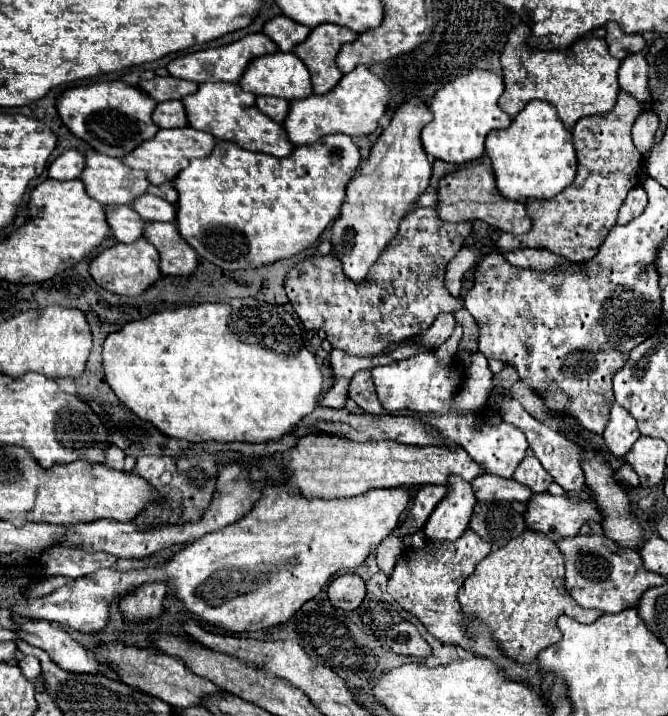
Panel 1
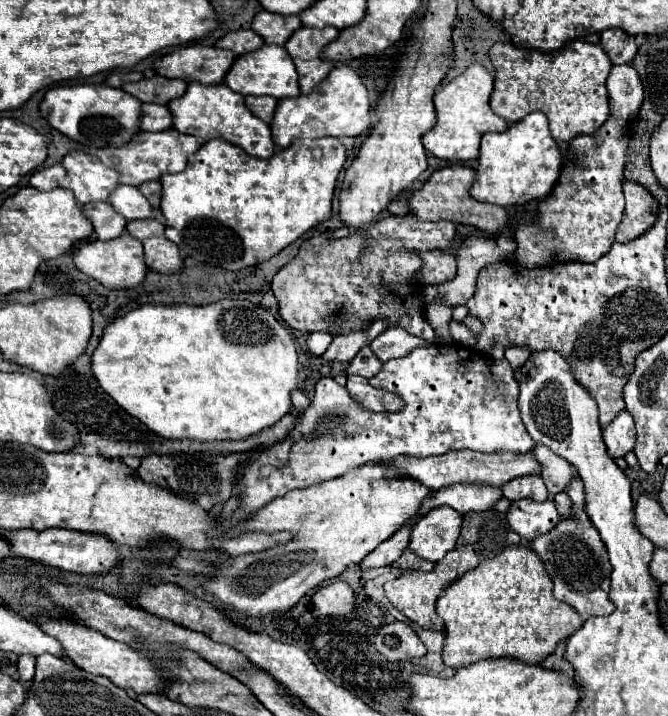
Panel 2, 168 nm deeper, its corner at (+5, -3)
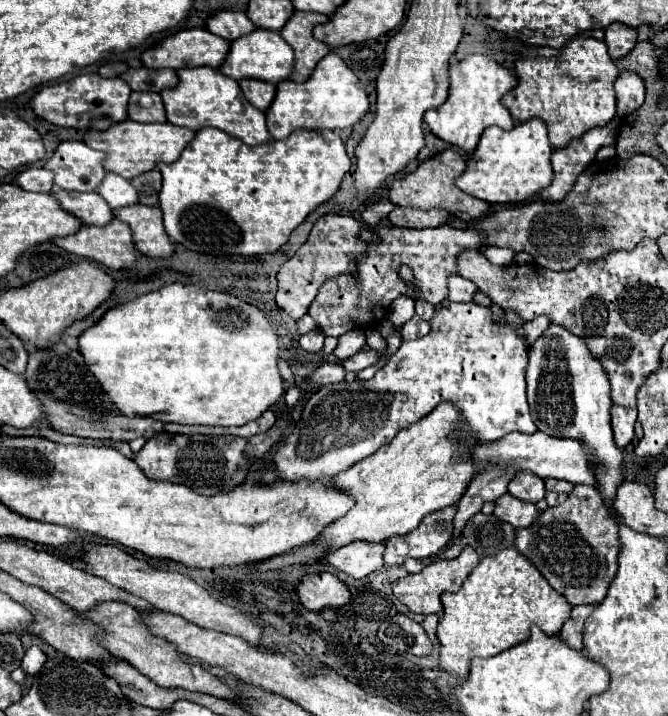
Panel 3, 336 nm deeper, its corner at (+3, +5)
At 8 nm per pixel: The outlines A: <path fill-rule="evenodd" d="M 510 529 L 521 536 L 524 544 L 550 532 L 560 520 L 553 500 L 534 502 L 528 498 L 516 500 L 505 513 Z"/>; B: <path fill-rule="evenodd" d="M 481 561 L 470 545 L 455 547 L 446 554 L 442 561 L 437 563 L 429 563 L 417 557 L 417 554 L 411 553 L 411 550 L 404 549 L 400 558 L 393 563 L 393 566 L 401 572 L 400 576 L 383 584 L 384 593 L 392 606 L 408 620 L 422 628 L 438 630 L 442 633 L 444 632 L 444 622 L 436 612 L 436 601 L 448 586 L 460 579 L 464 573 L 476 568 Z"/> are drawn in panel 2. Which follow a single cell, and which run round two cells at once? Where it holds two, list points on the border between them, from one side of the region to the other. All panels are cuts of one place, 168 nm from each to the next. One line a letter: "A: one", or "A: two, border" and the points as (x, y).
A: one
B: two, border (435, 563), (434, 567), (427, 572), (407, 569), (401, 573)

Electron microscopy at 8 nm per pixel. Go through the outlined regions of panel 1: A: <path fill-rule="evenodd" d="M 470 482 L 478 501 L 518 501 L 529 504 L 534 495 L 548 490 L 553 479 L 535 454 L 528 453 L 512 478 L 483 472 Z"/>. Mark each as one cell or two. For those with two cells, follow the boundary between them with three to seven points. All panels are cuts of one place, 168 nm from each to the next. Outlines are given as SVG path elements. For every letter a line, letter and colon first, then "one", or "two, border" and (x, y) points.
A: two, border (511, 478), (526, 485), (535, 494)

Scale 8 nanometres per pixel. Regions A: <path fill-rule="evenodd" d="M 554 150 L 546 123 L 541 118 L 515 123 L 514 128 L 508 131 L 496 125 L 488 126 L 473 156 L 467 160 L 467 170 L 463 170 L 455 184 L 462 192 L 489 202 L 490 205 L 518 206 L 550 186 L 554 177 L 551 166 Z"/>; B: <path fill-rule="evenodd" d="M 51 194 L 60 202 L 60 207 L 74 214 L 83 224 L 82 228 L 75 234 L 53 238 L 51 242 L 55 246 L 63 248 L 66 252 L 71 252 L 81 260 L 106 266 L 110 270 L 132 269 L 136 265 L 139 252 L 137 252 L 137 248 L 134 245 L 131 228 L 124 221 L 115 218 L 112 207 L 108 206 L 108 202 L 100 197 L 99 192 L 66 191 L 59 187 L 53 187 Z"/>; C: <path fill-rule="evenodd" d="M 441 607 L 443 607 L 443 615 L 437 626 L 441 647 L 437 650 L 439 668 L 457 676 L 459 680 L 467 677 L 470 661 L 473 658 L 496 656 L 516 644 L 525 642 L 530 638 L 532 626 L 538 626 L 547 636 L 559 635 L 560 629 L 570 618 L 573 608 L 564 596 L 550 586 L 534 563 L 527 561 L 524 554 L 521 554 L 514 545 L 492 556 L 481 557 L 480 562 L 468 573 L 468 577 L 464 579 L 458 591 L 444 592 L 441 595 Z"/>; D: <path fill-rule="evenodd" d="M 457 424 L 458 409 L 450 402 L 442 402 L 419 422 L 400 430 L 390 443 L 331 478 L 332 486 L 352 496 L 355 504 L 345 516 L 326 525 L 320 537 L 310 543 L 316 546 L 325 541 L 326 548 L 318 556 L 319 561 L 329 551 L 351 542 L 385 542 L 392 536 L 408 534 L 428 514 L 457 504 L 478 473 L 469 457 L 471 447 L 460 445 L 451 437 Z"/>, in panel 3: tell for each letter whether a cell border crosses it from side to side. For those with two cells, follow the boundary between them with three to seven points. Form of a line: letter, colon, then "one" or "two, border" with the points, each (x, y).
A: one
B: two, border (114, 218), (101, 227), (83, 225)
C: one
D: one

